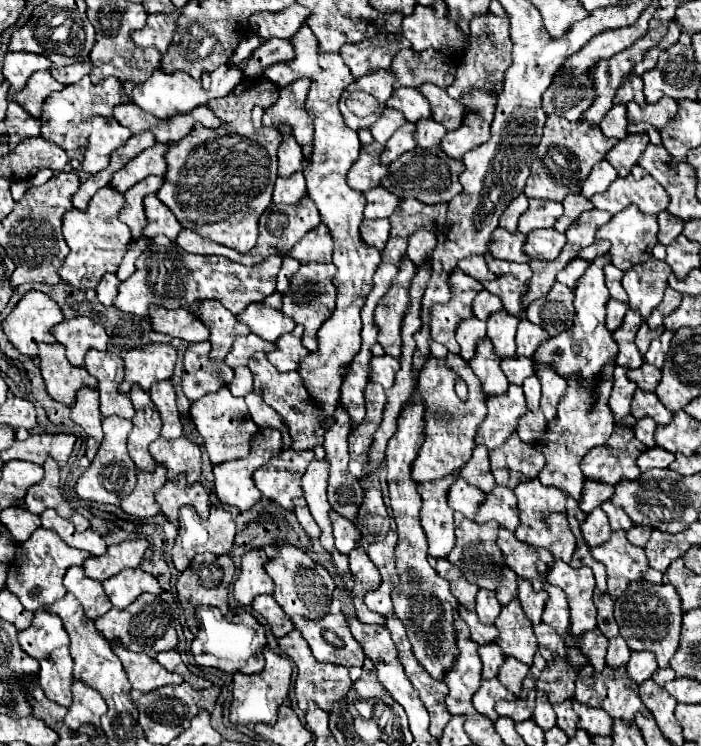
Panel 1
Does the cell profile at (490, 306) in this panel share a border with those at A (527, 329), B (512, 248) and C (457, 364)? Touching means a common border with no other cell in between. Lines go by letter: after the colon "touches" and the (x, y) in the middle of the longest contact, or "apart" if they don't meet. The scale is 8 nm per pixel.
A: apart
B: apart
C: apart

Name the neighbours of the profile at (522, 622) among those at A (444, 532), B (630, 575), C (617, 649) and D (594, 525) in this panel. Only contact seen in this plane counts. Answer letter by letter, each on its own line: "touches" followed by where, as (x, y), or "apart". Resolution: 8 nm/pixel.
A: apart
B: apart
C: apart
D: apart

